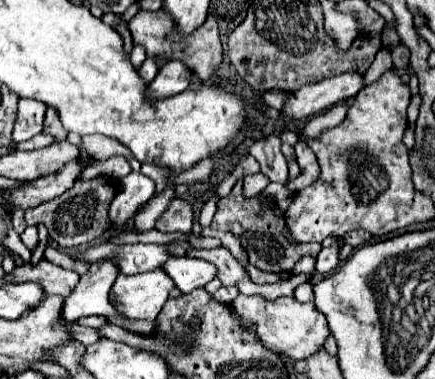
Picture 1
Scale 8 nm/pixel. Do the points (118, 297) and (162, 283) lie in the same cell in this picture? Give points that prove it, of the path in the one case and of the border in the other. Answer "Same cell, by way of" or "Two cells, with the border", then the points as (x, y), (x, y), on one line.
Same cell, by way of (162, 286)

